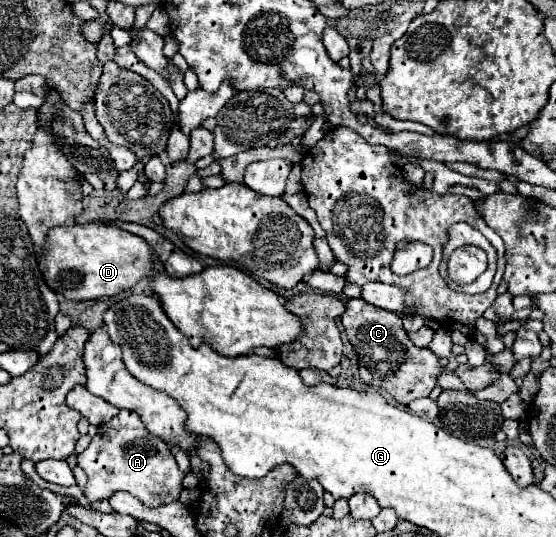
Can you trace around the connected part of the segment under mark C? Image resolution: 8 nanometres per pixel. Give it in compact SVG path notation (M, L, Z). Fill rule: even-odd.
M350 298L346 300L346 310L340 316L340 322L358 354L362 382L388 392L402 406L410 404L416 398L426 398L436 386L438 374L446 370L440 366L438 356L432 350L416 348L408 340L402 328L402 318L396 312L380 310L364 302L362 298Z

